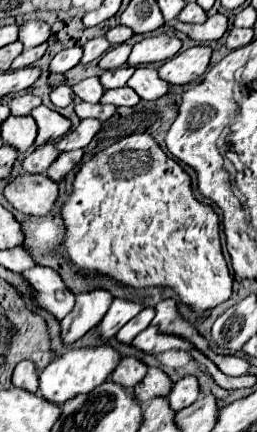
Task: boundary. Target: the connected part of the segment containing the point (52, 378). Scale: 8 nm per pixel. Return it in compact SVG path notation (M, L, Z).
M110 345L100 347L88 347L88 349L70 349L64 355L56 357L48 363L48 367L40 375L40 395L56 405L66 403L68 399L74 399L76 395L90 393L94 387L104 383L110 373L116 369L120 361L120 355Z

